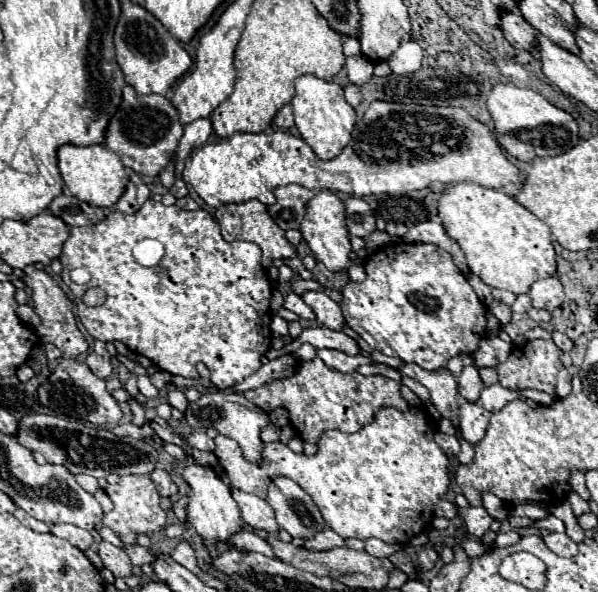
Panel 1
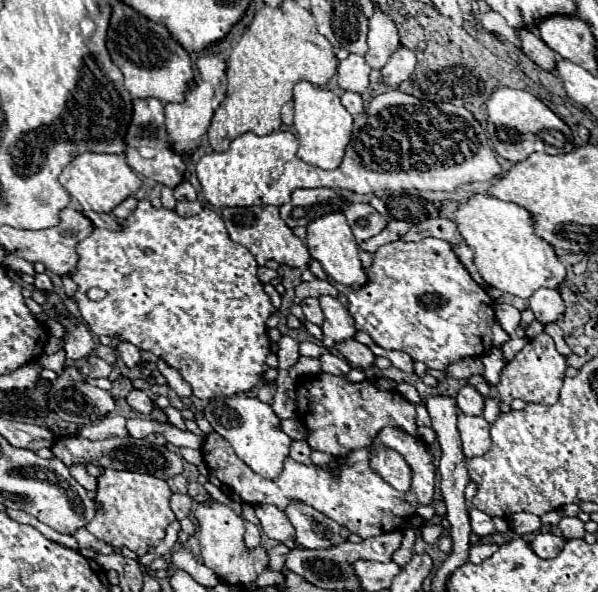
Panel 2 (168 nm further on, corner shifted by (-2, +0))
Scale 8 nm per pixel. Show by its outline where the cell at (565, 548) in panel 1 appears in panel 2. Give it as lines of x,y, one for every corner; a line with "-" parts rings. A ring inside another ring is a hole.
538,533
536,537
534,537
534,541
530,543
530,547
532,547
532,551
538,555
538,557
542,557
542,559
552,559
554,555
558,555
560,551
562,551
562,547
564,547
564,539
562,537
556,537
554,533

